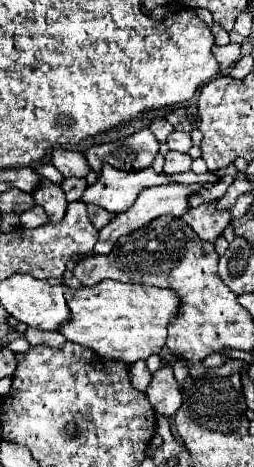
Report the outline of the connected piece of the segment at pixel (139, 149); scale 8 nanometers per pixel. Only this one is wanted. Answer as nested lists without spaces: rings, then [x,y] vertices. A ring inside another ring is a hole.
[[[146,127],[122,141],[90,147],[86,151],[86,159],[96,173],[100,173],[100,167],[106,163],[122,171],[140,171],[152,167],[156,153],[158,153],[158,141]]]

